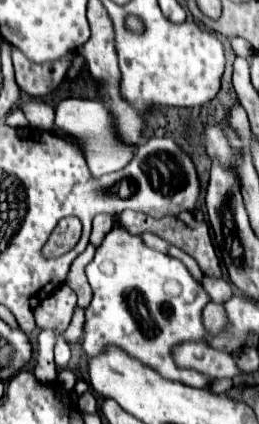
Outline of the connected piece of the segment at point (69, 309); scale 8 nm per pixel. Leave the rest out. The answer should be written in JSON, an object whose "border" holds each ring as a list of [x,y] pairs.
{"border":[[[62,285],[58,291],[54,291],[36,307],[34,317],[40,329],[64,331],[70,325],[74,309],[76,309],[76,293],[68,285]]]}

